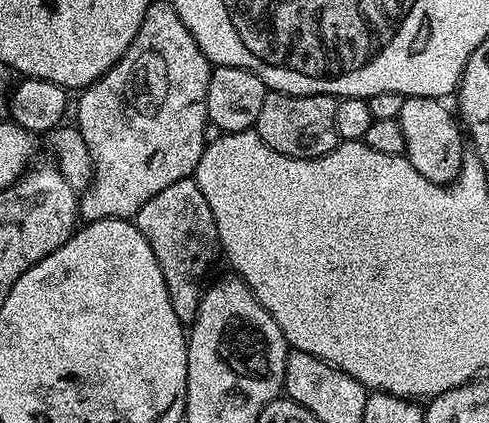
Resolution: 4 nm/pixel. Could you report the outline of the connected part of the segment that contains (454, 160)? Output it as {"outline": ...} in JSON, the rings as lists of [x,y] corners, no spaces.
{"outline":[[[407,97],[403,100],[397,119],[404,131],[404,156],[412,163],[412,167],[416,167],[416,171],[420,171],[420,175],[424,175],[424,179],[444,186],[458,177],[464,160],[464,133],[452,109],[450,114],[446,104],[445,100],[436,97]]]}

